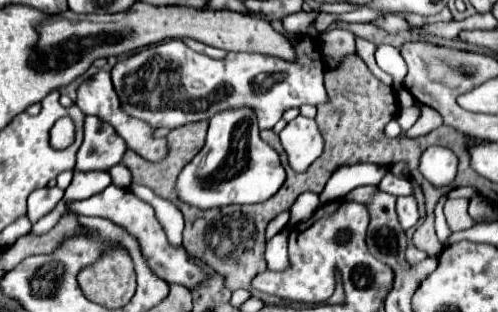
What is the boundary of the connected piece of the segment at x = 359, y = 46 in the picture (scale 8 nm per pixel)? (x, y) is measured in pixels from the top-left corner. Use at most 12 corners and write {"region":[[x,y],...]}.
{"region":[[356,39],[356,55],[382,83],[392,77],[378,67],[374,59],[376,45]]}

